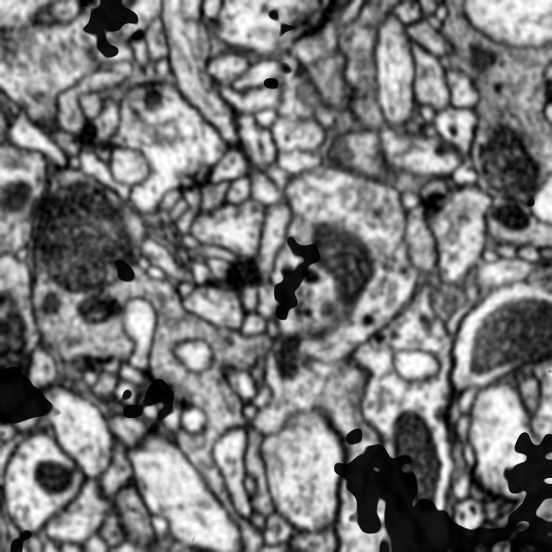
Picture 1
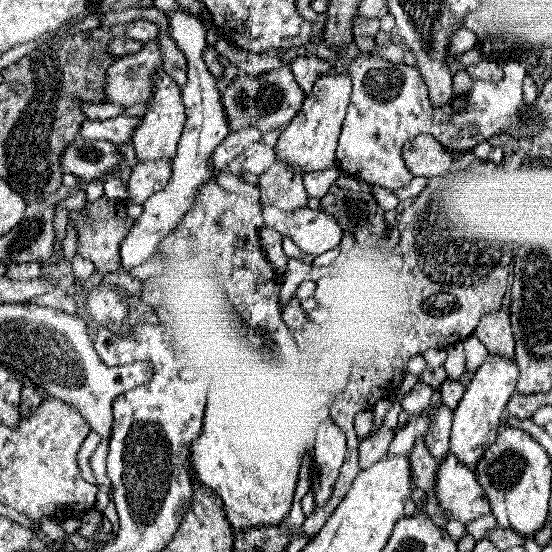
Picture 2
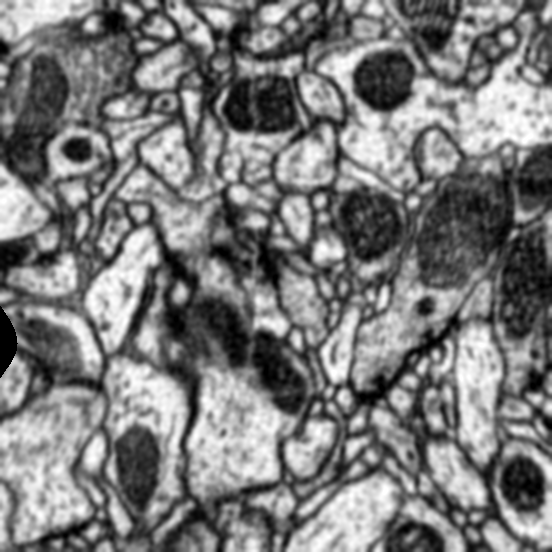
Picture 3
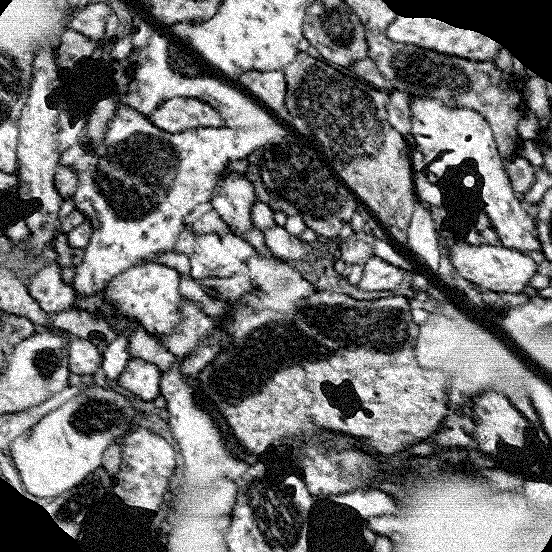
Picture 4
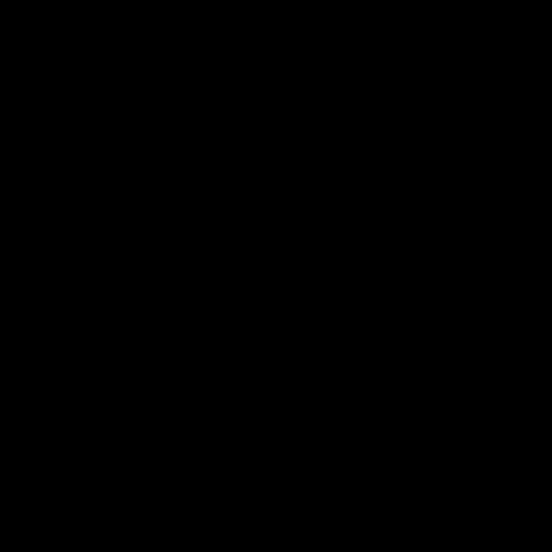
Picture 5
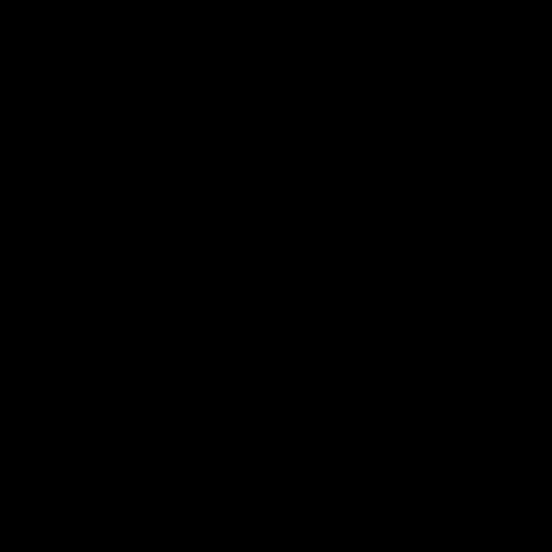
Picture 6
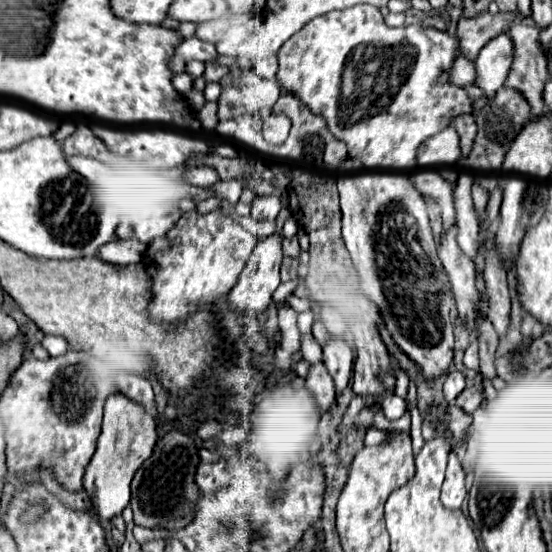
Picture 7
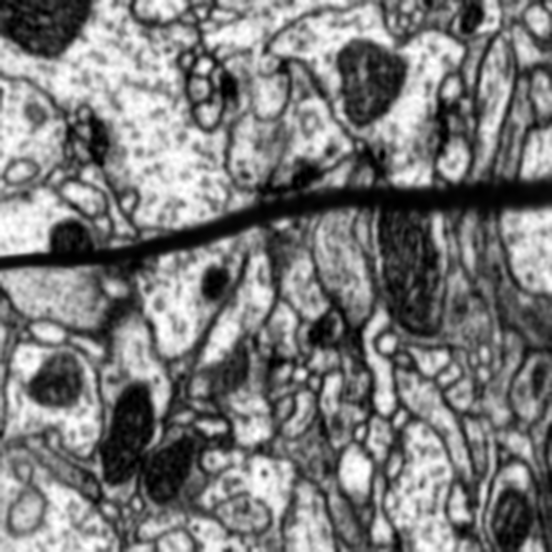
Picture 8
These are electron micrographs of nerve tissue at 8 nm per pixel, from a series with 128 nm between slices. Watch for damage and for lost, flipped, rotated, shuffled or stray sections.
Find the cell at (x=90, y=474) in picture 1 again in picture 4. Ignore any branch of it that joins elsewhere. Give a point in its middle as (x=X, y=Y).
(x=457, y=143)

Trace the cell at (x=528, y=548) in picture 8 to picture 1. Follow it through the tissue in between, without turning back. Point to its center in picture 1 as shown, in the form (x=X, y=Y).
(x=39, y=481)

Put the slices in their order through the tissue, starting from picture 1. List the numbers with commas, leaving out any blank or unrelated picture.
1, 2, 3, 4, 7, 8

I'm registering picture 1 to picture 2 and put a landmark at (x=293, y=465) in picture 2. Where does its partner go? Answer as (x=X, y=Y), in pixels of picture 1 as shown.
(x=270, y=459)

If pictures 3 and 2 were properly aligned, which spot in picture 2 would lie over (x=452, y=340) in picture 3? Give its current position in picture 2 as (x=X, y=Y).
(x=468, y=338)

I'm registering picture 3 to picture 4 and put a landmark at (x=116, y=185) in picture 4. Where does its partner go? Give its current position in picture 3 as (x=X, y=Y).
(x=244, y=96)

